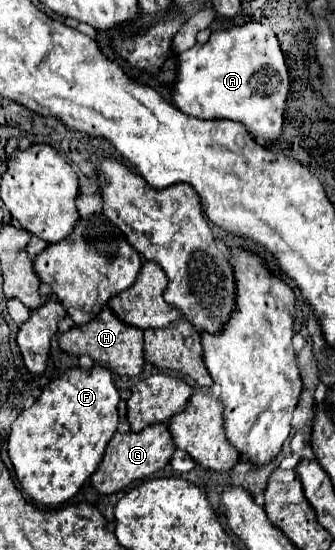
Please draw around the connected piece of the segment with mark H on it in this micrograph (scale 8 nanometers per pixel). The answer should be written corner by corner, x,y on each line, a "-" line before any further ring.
104,308
94,320
90,320
88,324
82,326
74,326
72,330
68,330
66,334
60,336
60,348
66,354
72,356
90,356
94,362
106,364
108,368
112,368
118,376
138,376
144,370
144,336
140,328
132,328
128,324
124,324
122,320
118,320
118,316
110,310

